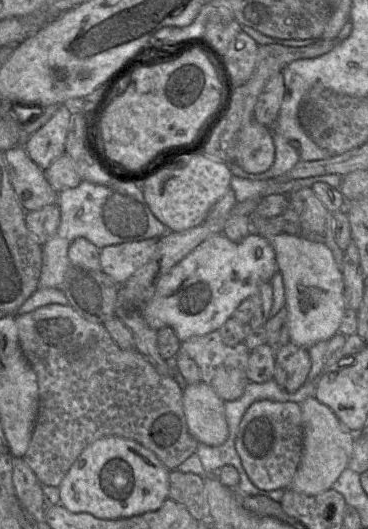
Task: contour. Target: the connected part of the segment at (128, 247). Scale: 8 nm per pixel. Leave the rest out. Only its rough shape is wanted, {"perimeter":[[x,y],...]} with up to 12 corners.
{"perimeter":[[158,238],[101,249],[101,270],[123,285],[153,257]]}

